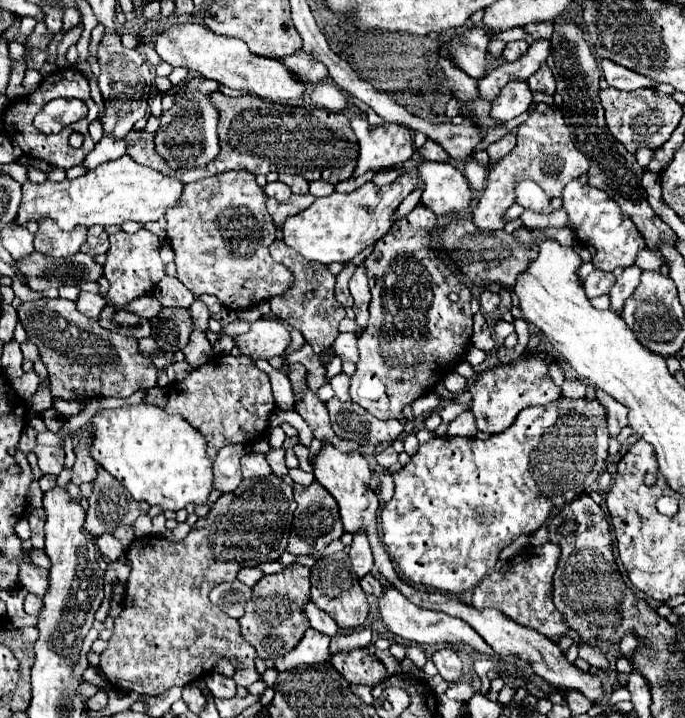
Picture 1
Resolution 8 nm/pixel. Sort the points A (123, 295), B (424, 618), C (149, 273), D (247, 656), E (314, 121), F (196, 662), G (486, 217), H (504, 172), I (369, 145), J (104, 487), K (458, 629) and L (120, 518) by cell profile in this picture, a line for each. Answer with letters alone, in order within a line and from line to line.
A C
B K
D F
E
G H
I
J L

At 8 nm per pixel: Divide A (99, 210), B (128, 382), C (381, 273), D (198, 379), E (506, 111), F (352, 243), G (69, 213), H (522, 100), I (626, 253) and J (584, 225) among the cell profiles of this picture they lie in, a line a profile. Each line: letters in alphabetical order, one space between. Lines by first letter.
A G
B
C
D
E H
F
I J

